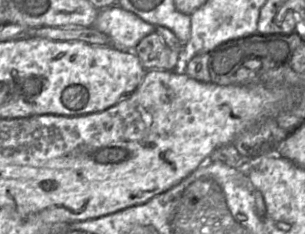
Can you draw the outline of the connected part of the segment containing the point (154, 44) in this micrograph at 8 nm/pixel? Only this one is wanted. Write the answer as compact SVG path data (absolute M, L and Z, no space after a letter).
M156 30L145 36L133 52L146 70L173 71L181 65L179 52L169 48Z

